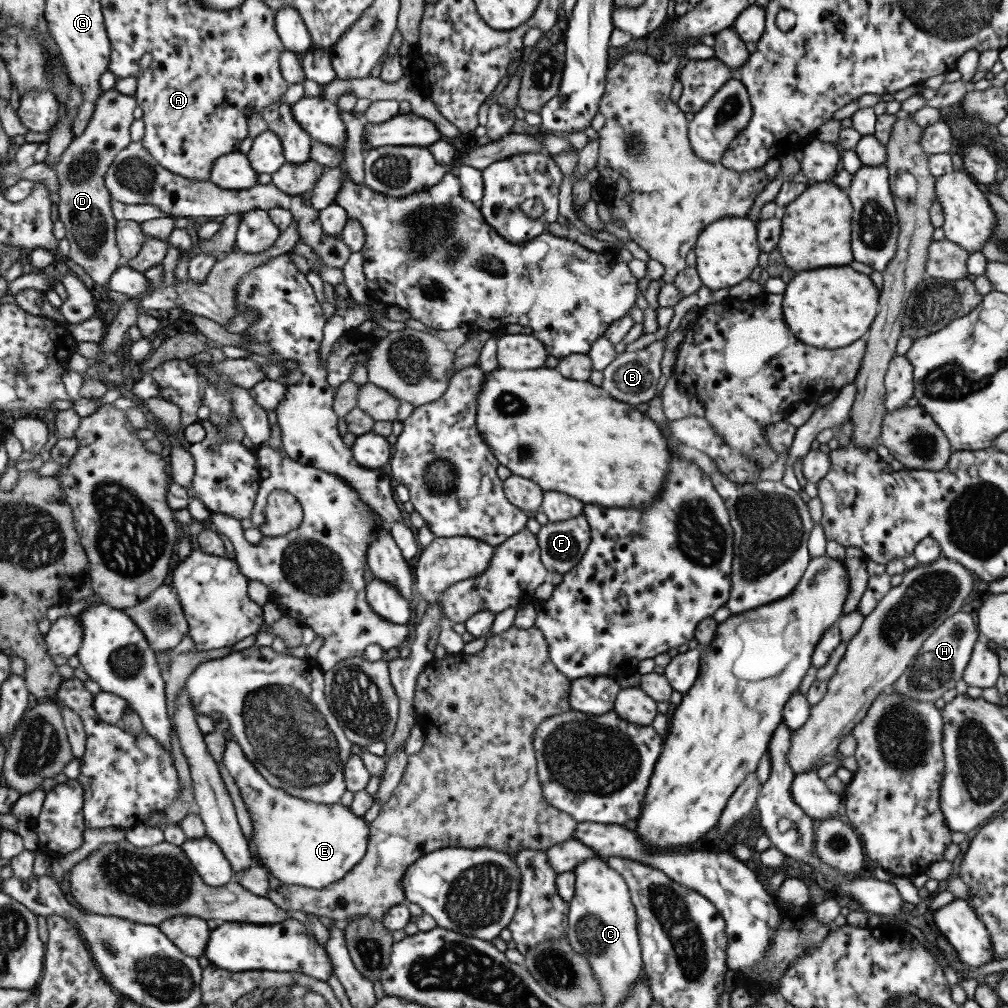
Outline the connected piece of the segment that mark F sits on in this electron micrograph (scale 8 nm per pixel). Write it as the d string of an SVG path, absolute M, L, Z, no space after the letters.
M581 515L540 526L536 536L540 562L548 570L563 574L575 567L590 541L590 528Z

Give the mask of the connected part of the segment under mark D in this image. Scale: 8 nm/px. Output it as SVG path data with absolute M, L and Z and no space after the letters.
M114 88L104 90L85 132L75 136L55 166L60 180L58 216L70 242L69 257L104 288L109 286L111 276L125 261L116 237L118 221L113 214L112 196L105 175L119 152L131 144L135 106L134 95L121 94Z

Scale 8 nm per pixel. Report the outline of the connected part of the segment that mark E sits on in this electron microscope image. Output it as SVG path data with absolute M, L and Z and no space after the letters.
M233 738L225 740L221 758L251 821L252 832L246 842L249 854L255 864L260 862L280 884L323 889L342 879L364 856L368 823L351 814L348 807L340 803L320 805L273 788L246 759Z

